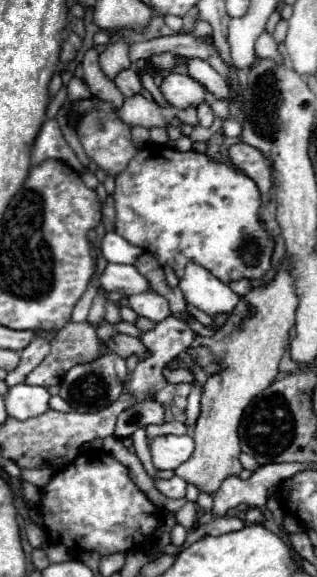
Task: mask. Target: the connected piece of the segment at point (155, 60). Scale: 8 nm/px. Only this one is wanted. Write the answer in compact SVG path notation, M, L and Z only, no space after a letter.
M157 54L151 58L151 66L159 70L171 70L177 64L175 54Z

